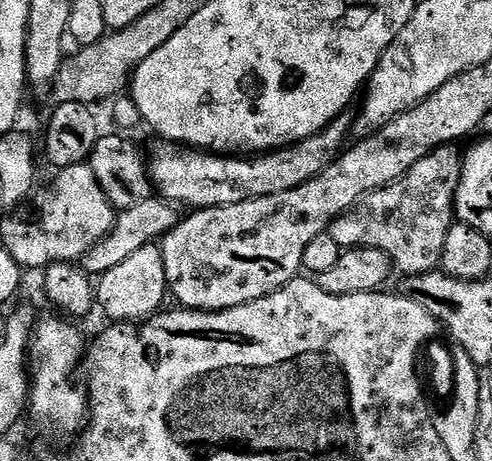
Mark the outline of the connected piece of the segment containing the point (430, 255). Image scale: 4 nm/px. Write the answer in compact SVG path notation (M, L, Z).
M453 145L437 147L427 157L415 161L411 169L399 181L387 185L378 191L365 195L353 208L333 222L327 234L335 237L343 249L355 247L370 247L381 252L391 261L394 272L408 277L429 275L438 270L443 257L443 245L447 241L447 233L455 222L455 204L457 201L457 186L461 180L462 152Z

